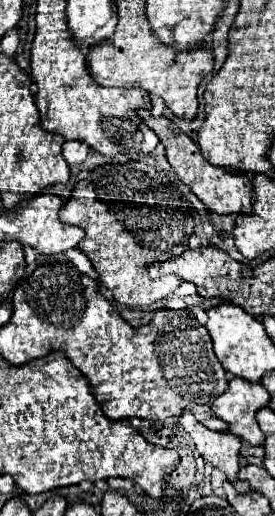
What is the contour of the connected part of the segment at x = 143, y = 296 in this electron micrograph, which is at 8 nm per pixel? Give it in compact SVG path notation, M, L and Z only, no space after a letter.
M160 150L134 154L132 158L126 154L114 156L102 166L102 170L80 180L72 192L78 198L70 197L60 209L59 218L63 223L78 226L86 232L78 248L92 260L100 282L112 290L113 299L128 308L144 310L180 286L182 280L178 276L152 280L148 276L152 262L178 256L188 247L196 249L211 245L210 240L203 243L192 234L197 225L194 212L202 202L176 178L166 156L160 156Z

